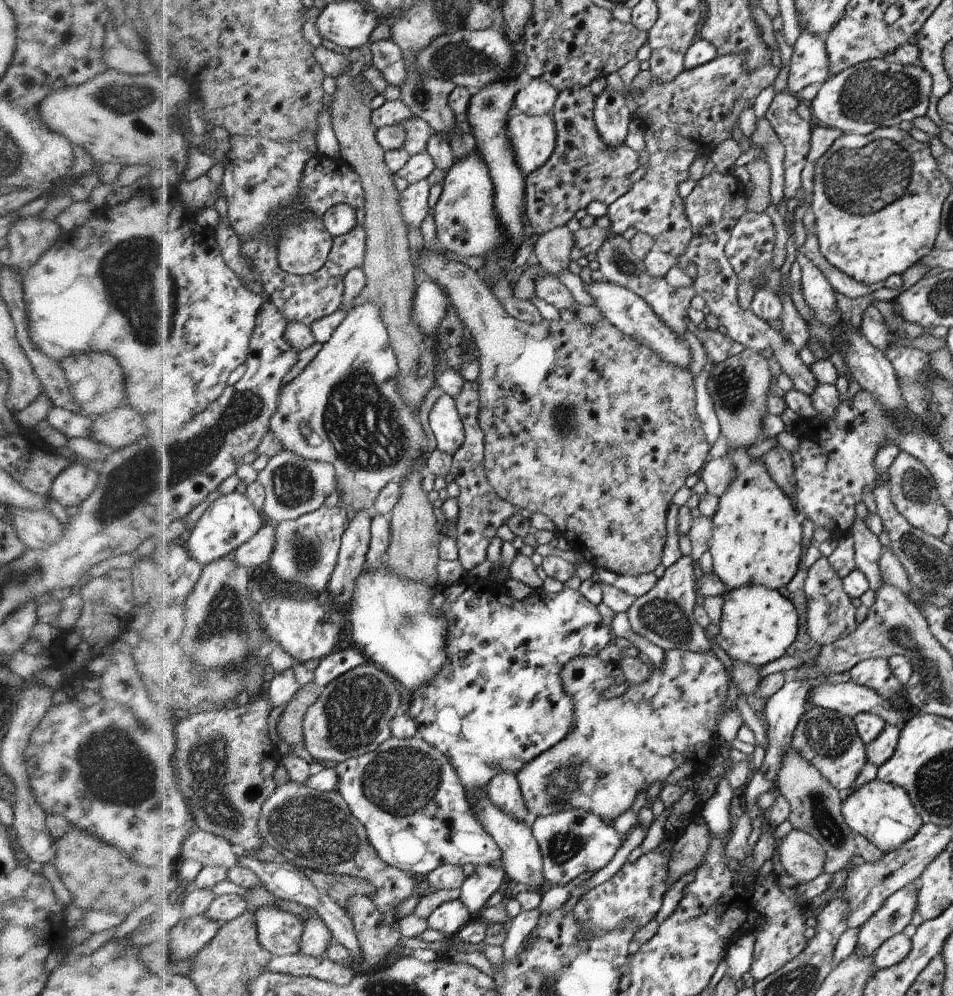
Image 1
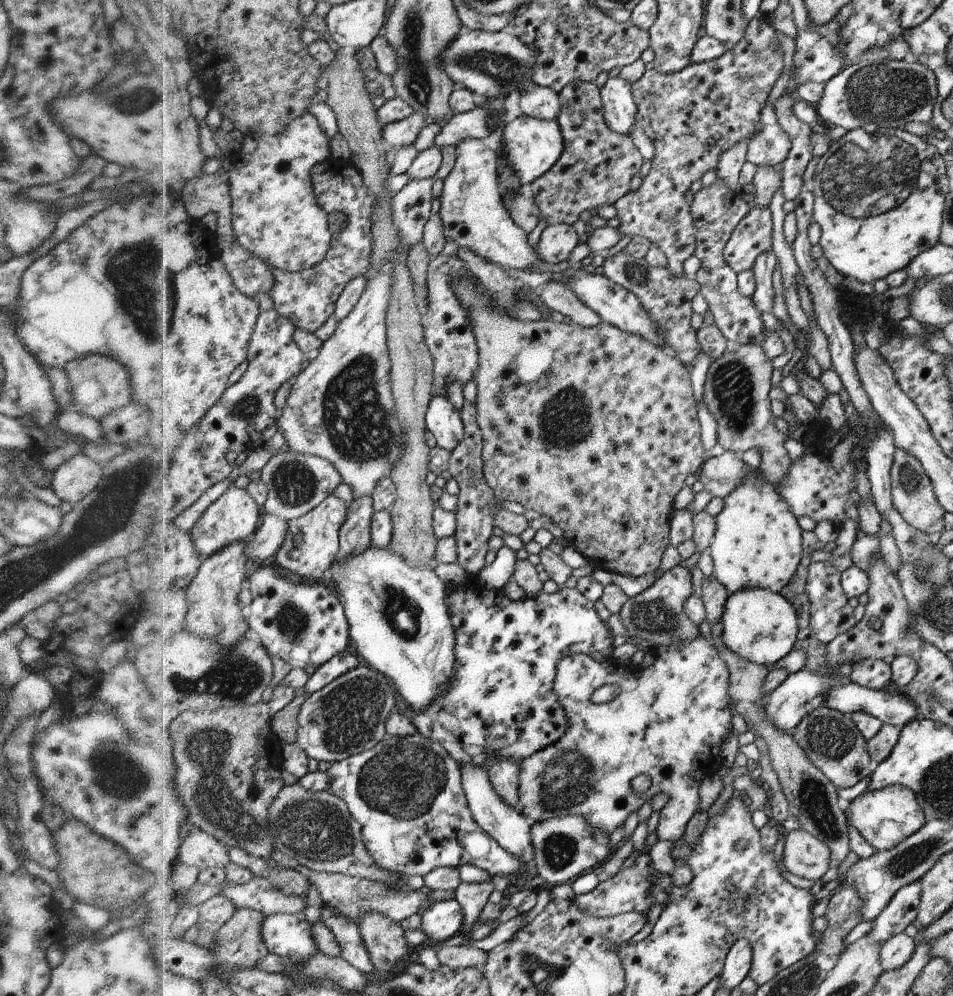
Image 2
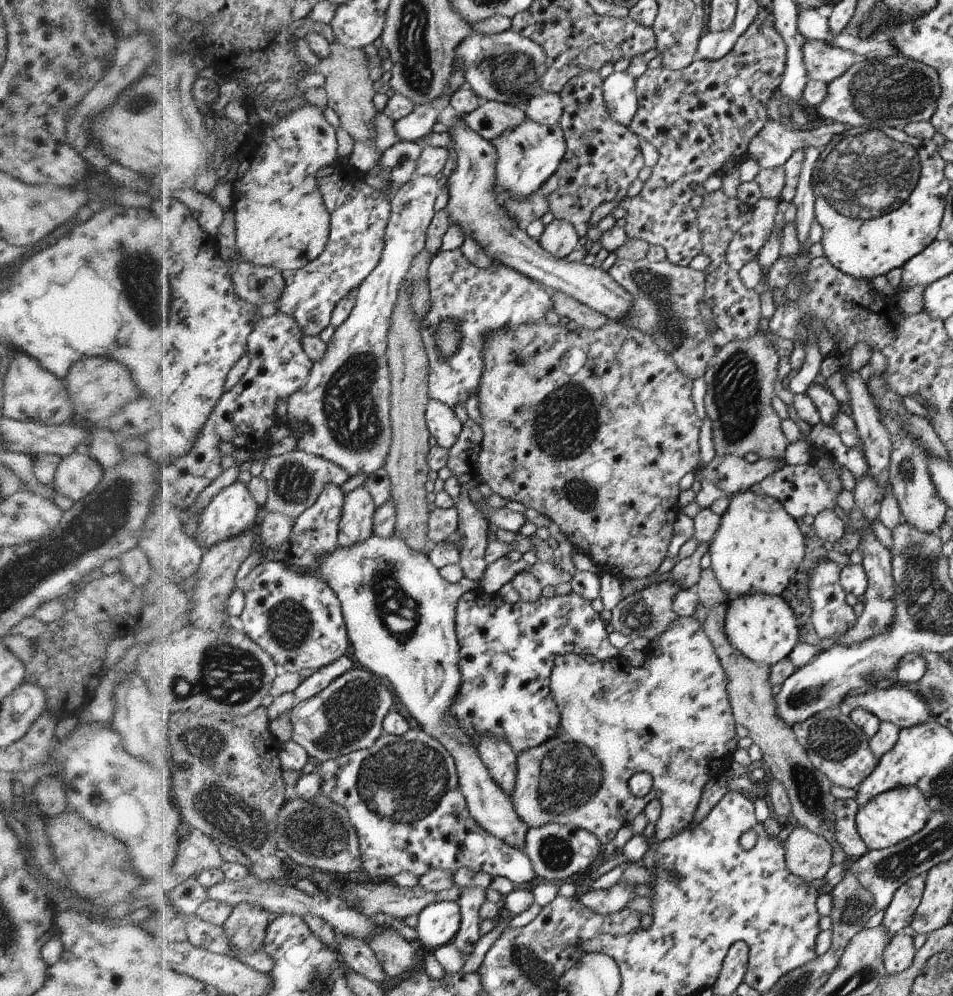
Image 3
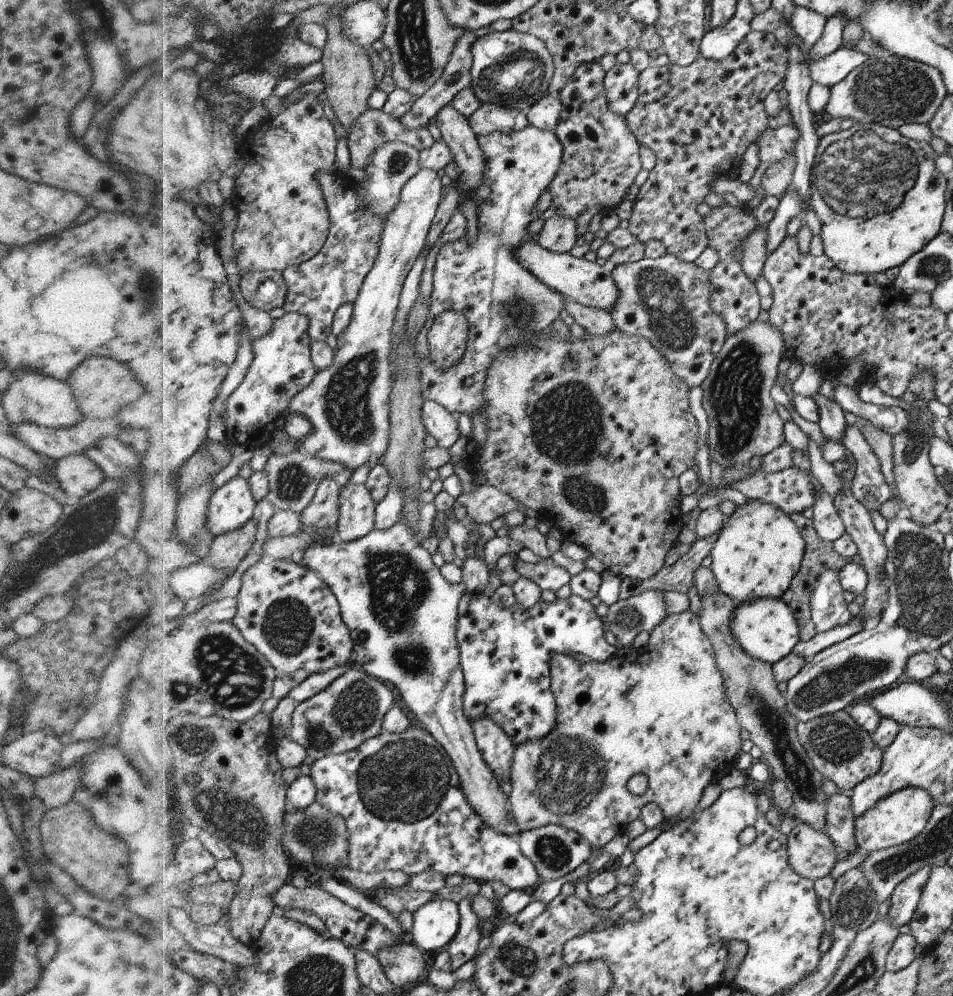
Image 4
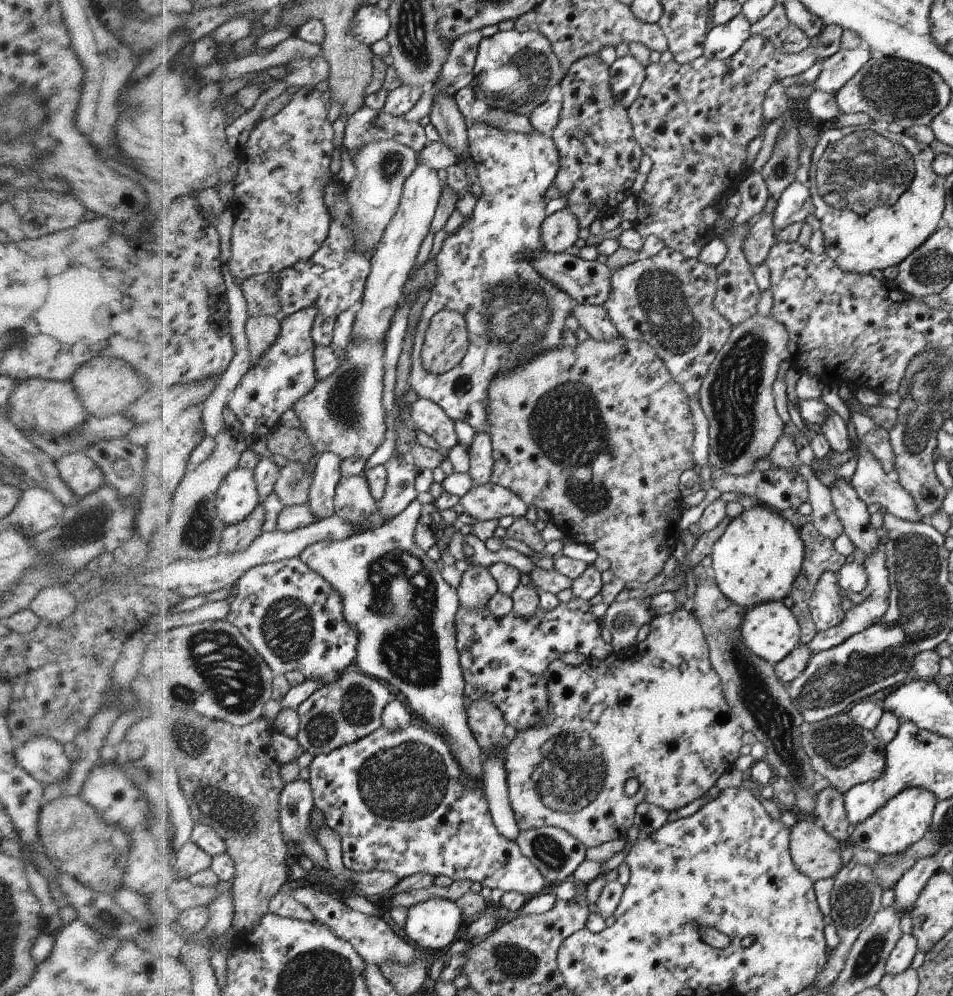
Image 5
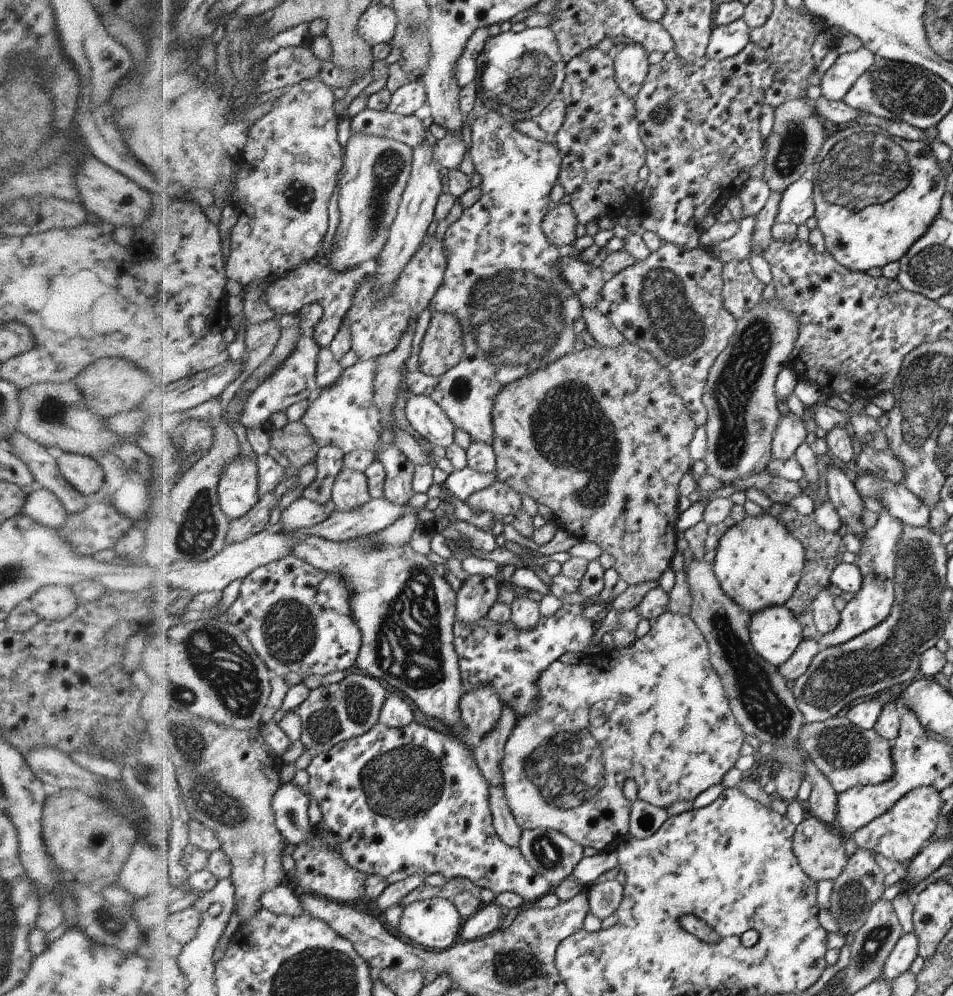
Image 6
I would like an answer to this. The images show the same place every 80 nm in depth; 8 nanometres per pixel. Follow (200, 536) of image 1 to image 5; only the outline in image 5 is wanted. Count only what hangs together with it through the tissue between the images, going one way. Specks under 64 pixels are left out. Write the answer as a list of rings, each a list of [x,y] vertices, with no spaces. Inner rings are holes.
[[[240,467],[228,474],[220,488],[218,513],[230,527],[241,524],[253,515],[262,502],[256,482],[256,470]]]

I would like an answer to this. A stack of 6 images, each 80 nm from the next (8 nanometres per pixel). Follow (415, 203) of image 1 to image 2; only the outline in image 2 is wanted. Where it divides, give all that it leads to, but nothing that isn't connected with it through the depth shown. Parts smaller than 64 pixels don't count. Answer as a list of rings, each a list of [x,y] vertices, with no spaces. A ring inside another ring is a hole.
[[[432,179],[412,180],[392,200],[394,222],[406,252],[422,242],[422,230],[432,210],[432,184]]]

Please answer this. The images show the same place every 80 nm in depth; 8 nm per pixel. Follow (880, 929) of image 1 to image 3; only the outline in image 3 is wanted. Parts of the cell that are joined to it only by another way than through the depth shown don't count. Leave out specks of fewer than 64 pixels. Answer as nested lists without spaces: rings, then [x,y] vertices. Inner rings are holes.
[[[928,875],[916,876],[894,892],[892,903],[885,909],[881,922],[889,930],[890,936],[894,937],[896,932],[913,923],[913,917],[917,915],[916,908],[921,907],[924,898],[927,878]]]

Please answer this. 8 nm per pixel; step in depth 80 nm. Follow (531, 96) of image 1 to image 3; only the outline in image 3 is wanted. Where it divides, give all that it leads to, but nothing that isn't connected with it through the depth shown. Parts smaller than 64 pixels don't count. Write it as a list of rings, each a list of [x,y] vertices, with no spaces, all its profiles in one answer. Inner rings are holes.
[[[544,92],[542,96],[530,98],[524,112],[530,120],[537,121],[538,124],[546,127],[553,127],[559,124],[563,111],[564,106],[561,104],[559,94]]]

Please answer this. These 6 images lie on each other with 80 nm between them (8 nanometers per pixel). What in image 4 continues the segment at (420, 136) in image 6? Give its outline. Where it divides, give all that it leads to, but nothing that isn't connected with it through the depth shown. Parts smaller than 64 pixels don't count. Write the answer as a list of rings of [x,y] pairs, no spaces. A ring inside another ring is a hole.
[[[371,109],[362,114],[348,138],[351,165],[354,170],[363,171],[372,164],[373,152],[388,142],[406,142],[419,151],[430,148],[435,142],[426,127],[410,130],[401,119],[387,114],[384,109]]]

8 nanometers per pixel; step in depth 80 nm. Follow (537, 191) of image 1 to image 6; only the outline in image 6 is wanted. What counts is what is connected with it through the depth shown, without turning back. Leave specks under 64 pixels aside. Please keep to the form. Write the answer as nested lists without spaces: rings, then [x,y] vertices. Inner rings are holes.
[[[595,47],[588,48],[582,55],[570,60],[565,64],[565,82],[560,95],[566,104],[566,118],[560,131],[554,135],[554,144],[562,156],[561,174],[557,182],[560,182],[566,195],[570,196],[569,204],[577,222],[586,225],[590,220],[598,221],[598,218],[604,218],[608,212],[626,212],[628,206],[638,200],[634,186],[638,182],[638,170],[642,168],[644,158],[648,158],[648,154],[642,142],[641,125],[637,120],[636,100],[626,96],[618,86],[614,58]]]

